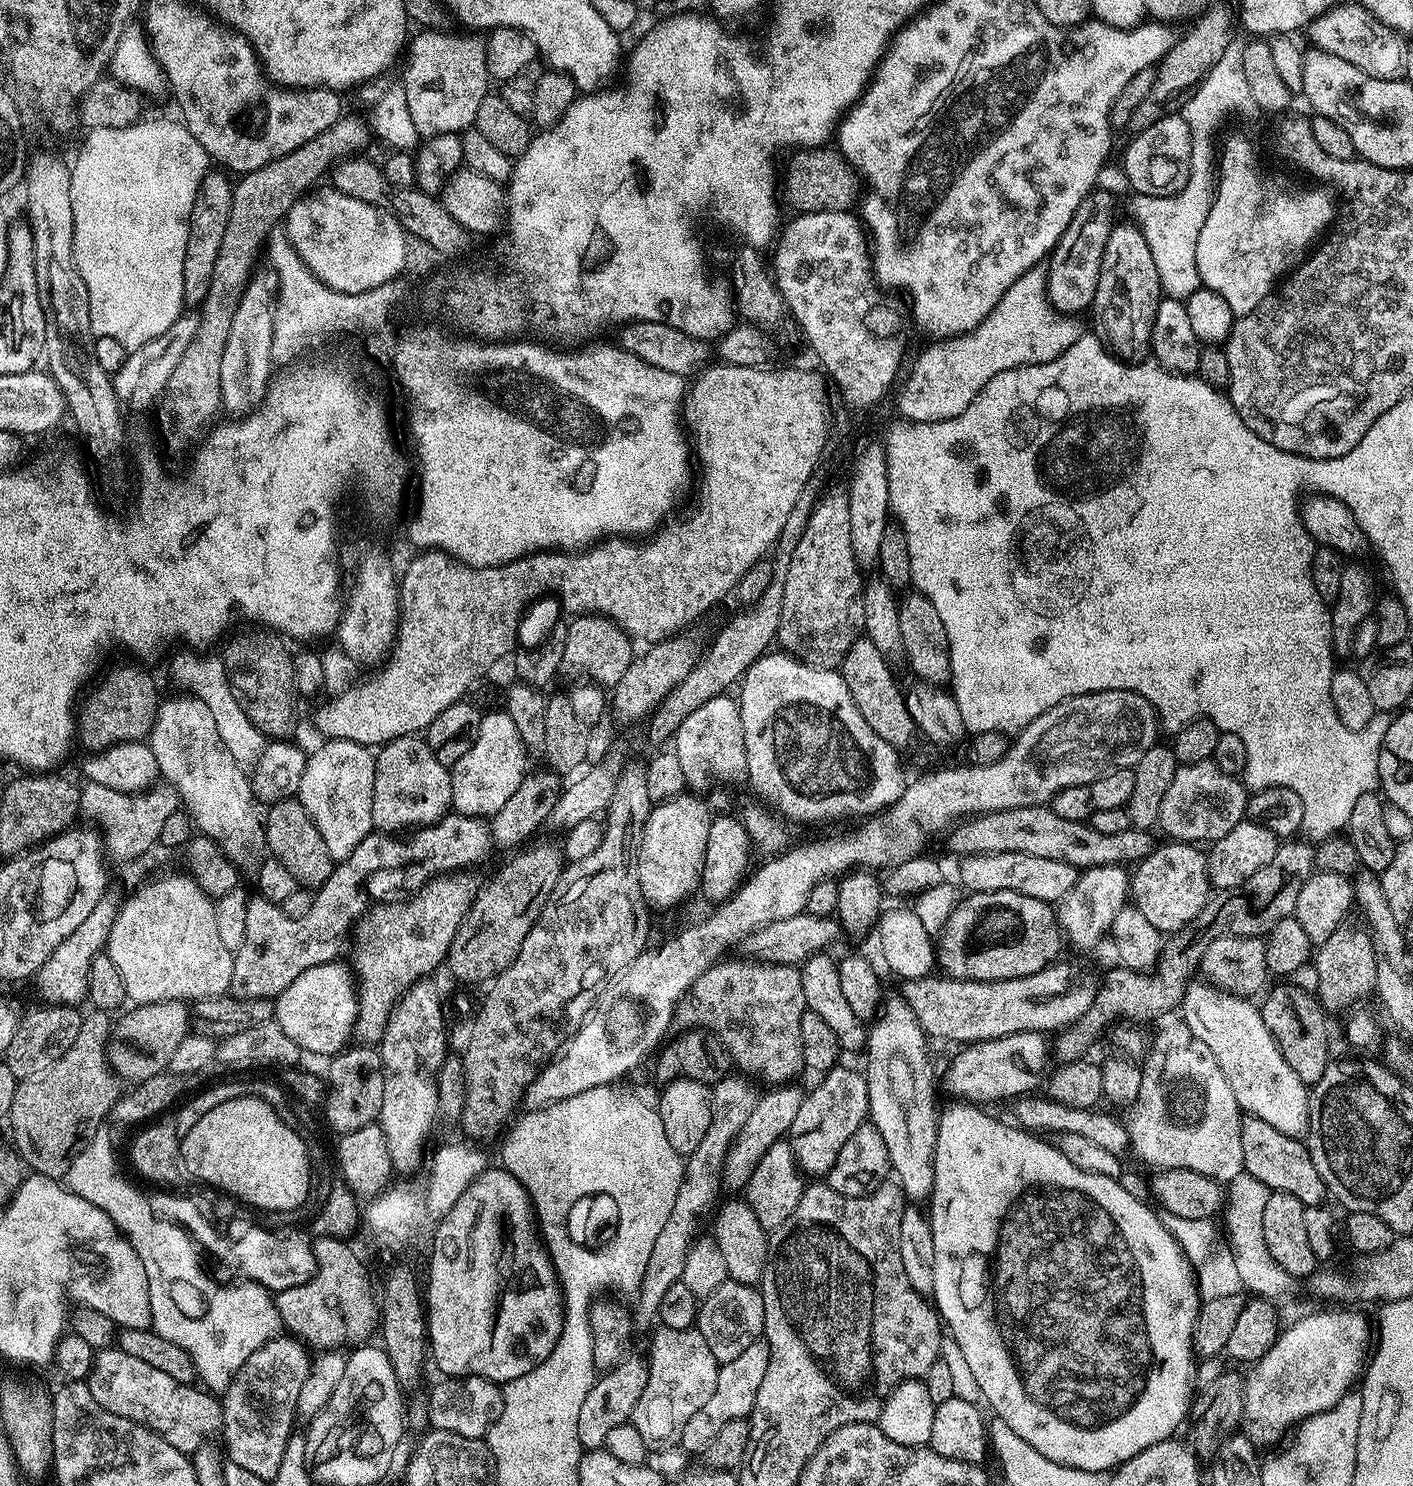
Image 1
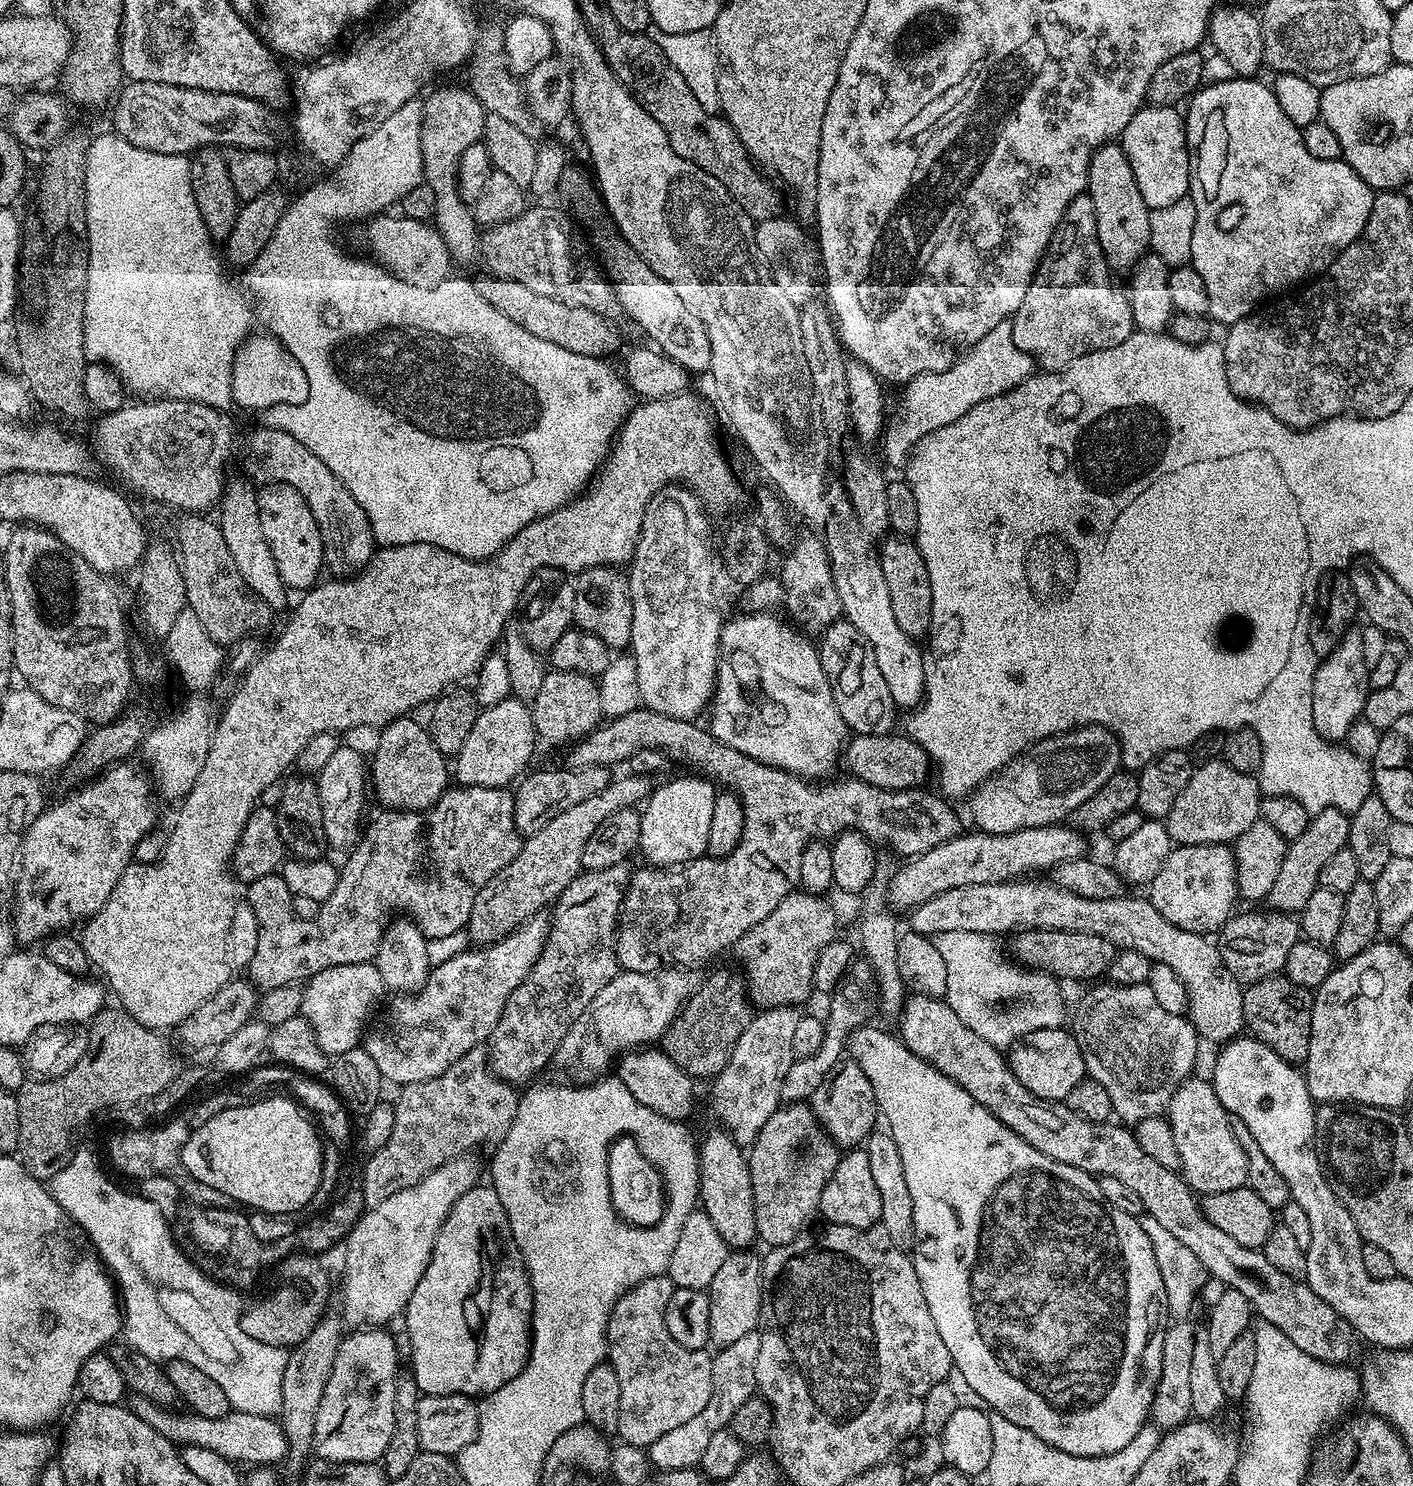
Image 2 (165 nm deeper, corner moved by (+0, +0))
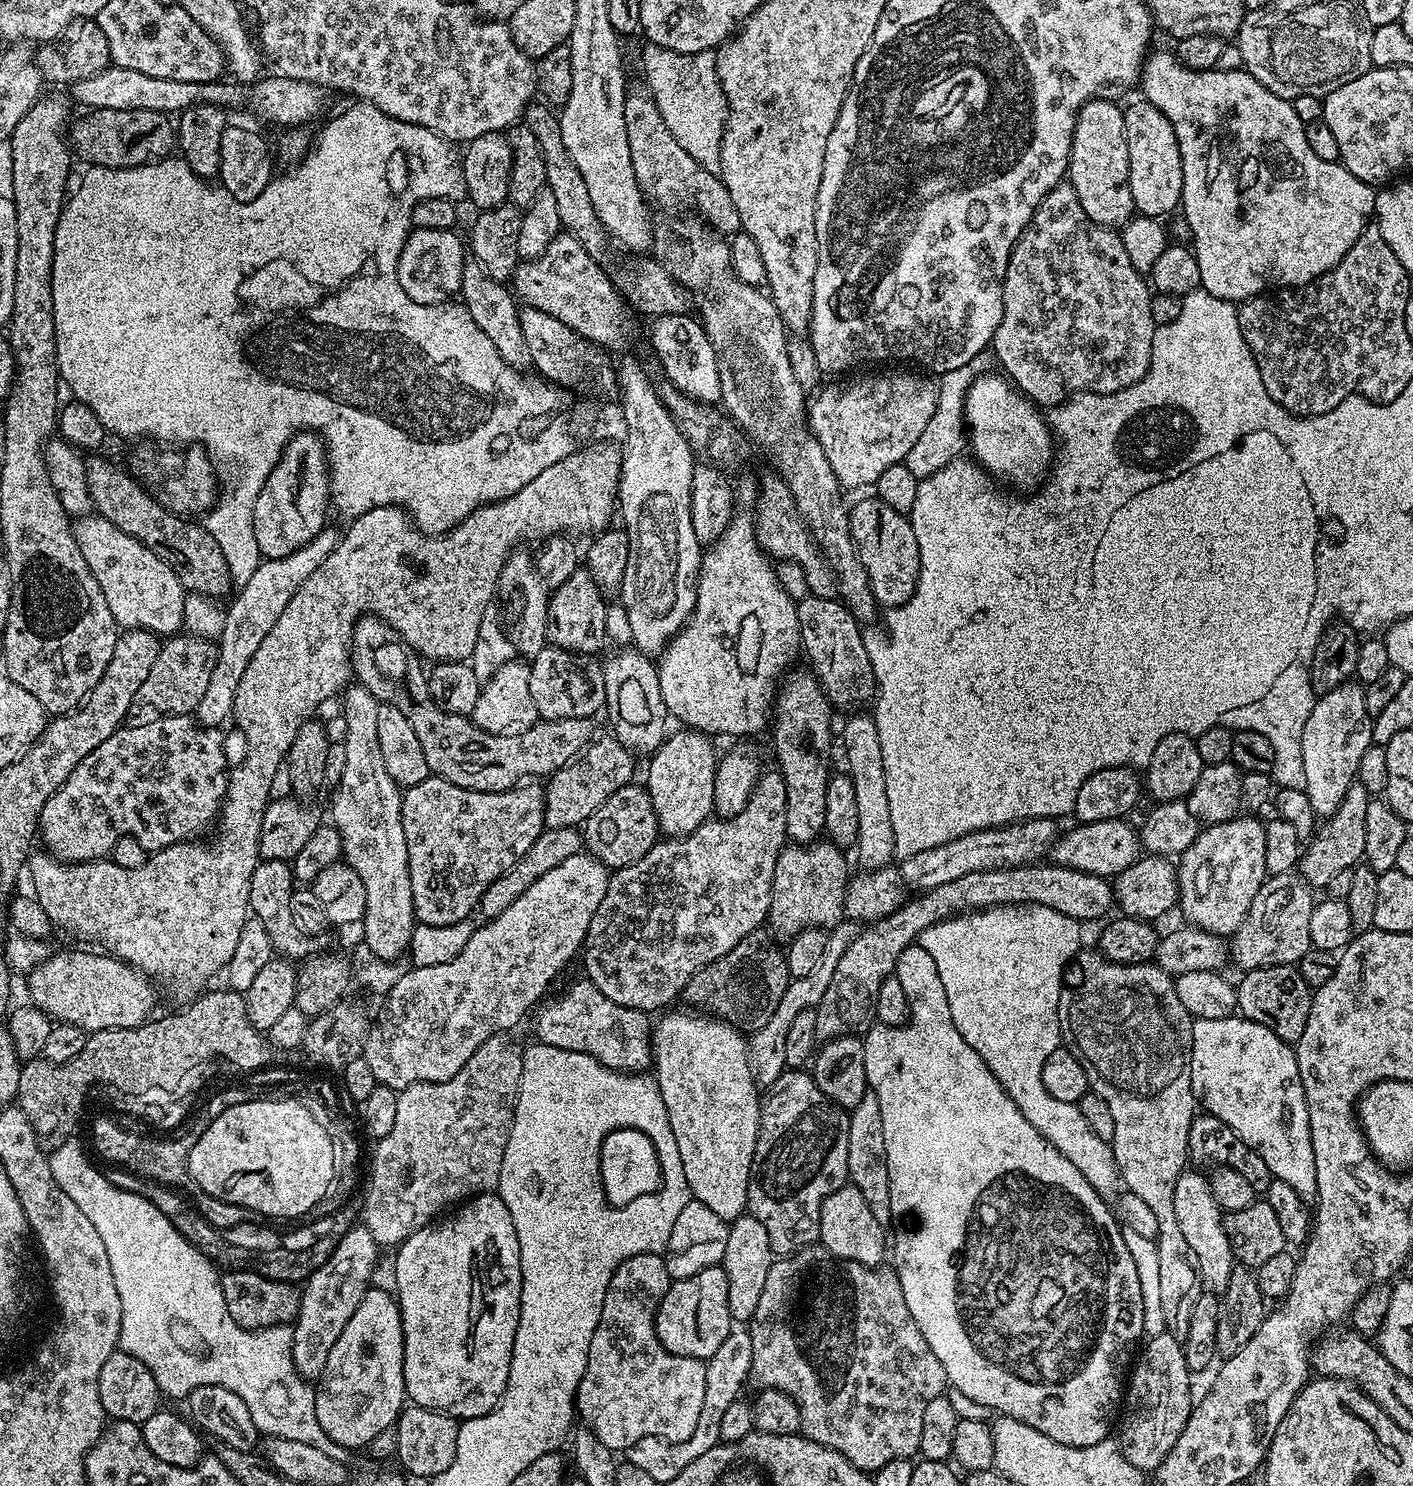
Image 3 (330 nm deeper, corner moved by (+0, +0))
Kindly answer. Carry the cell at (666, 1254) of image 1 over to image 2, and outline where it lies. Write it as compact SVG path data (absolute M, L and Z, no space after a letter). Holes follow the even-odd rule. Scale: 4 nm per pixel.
M799 1007L766 1008L757 1011L752 1020L742 1030L738 1042L734 1046L734 1054L730 1054L730 1062L711 1081L712 1084L712 1112L721 1120L723 1131L729 1132L736 1143L750 1146L758 1138L758 1130L766 1126L766 1118L774 1114L780 1107L780 1091L786 1078L786 1070L790 1070L792 1061L792 1047L794 1046L794 1026L798 1026L802 1012Z

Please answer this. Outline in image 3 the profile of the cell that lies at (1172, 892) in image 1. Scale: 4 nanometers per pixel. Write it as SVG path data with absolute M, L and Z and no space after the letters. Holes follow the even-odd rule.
M1249 814L1239 816L1226 822L1218 822L1201 827L1191 846L1178 858L1176 877L1180 887L1178 912L1185 916L1187 923L1194 928L1201 928L1215 936L1230 938L1242 926L1242 918L1250 910L1250 902L1254 902L1254 894L1258 894L1266 879L1266 830L1265 821Z

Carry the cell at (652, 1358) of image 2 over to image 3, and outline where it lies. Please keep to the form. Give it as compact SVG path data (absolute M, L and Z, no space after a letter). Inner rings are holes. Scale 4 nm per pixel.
M647 1252L626 1258L610 1278L610 1286L602 1302L602 1318L598 1322L598 1330L594 1330L594 1338L590 1338L590 1358L586 1362L586 1374L582 1374L582 1382L576 1391L576 1410L579 1419L602 1442L602 1446L617 1454L634 1446L638 1438L653 1436L669 1444L686 1442L690 1434L694 1434L698 1414L702 1414L702 1402L706 1402L705 1361L670 1354L656 1333L656 1311L669 1283L670 1277L661 1253Z

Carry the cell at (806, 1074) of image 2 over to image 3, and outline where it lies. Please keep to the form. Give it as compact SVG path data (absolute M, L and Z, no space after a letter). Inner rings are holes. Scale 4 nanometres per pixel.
M1033 862L1030 864L1017 864L1015 868L987 868L984 872L971 872L970 874L962 874L962 878L958 878L954 882L946 882L946 886L934 886L930 891L923 892L917 895L917 900L909 899L907 902L900 905L896 911L890 913L889 916L885 916L884 919L869 923L859 934L854 938L854 942L850 942L850 946L846 946L846 954L842 954L842 958L838 958L838 970L834 970L834 978L830 978L830 987L826 989L826 994L822 994L822 1002L816 1005L814 1011L816 1014L816 1034L821 1041L832 1040L836 1036L860 1036L867 1033L870 1025L874 1020L874 1009L876 1006L876 995L879 994L880 984L884 978L893 975L897 971L896 960L902 954L902 950L906 950L914 943L917 943L920 932L924 928L934 926L938 922L955 917L957 914L967 914L973 910L983 910L985 908L999 908L1001 906L1035 906L1037 908L1050 908L1053 912L1058 914L1066 914L1070 918L1079 920L1081 922L1087 922L1087 920L1100 920L1103 921L1108 911L1113 911L1114 897L1112 895L1111 883L1105 877L1095 876L1094 874L1086 874L1082 870L1074 870L1073 868L1067 868L1061 864L1055 862L1049 862L1049 864L1040 864L1044 862Z

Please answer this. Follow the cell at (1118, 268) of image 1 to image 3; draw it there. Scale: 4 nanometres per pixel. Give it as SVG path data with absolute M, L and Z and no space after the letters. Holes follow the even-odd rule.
M1091 100L1080 108L1074 126L1067 183L1074 186L1082 210L1104 228L1123 229L1136 212L1130 194L1130 154L1126 146L1124 108L1115 100Z

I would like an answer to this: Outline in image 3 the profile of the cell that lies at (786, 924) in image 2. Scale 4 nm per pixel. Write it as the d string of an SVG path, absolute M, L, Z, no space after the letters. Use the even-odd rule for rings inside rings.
M831 842L789 843L780 851L772 875L772 905L767 918L777 937L791 938L804 928L831 930L845 919L844 898L850 871L844 856Z

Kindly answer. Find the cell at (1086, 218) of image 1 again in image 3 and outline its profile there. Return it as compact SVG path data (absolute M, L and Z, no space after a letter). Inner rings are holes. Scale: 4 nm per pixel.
M1062 182L1058 186L1054 186L1054 190L1050 190L1046 194L1046 198L1042 198L1042 202L1034 210L1026 230L1012 247L1010 262L1006 266L1006 274L1004 275L1002 322L998 322L998 330L994 330L994 338L990 345L991 355L994 360L994 355L996 355L997 362L1004 367L1002 369L1003 375L1019 391L1023 392L1033 404L1043 406L1048 410L1055 408L1058 404L1063 404L1069 396L1074 396L1077 392L1110 394L1123 388L1129 388L1131 384L1141 380L1148 373L1148 367L1150 366L1152 343L1158 327L1150 314L1152 297L1153 293L1150 291L1149 281L1145 279L1141 272L1134 270L1134 266L1130 263L1130 257L1126 254L1126 246L1122 242L1120 232L1095 224L1086 214L1086 210L1082 210L1082 202L1078 202L1078 194L1074 190L1074 186Z

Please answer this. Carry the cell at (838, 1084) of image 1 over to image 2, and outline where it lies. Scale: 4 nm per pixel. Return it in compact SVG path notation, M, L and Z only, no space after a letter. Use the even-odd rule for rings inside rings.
M841 1058L832 1067L830 1074L822 1078L822 1086L814 1090L810 1103L812 1112L823 1126L824 1132L841 1150L852 1150L863 1145L877 1127L878 1109L874 1098L874 1086L870 1086L870 1078L862 1074L862 1066L858 1066L858 1062L853 1060Z

